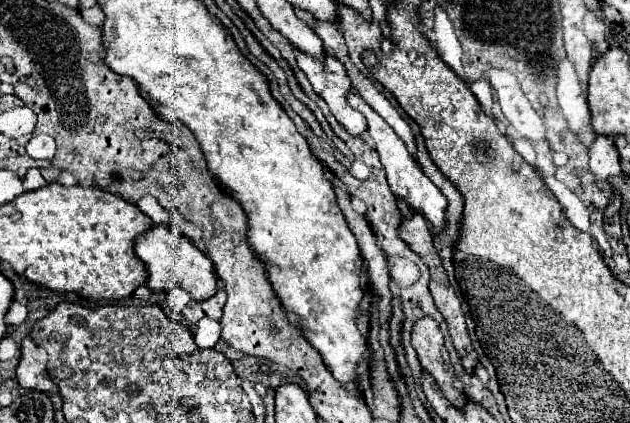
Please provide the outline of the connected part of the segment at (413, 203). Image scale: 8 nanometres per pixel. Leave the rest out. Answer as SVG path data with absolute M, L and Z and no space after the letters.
M351 94L349 98L349 104L359 110L365 118L367 118L367 124L369 124L369 136L373 138L375 142L375 150L381 158L381 164L387 172L387 182L389 182L389 188L391 192L395 194L395 198L401 198L409 210L421 214L437 232L443 232L445 230L445 224L447 224L447 218L445 218L445 210L447 210L447 198L441 194L441 190L423 174L423 170L419 168L419 164L407 154L407 148L403 146L403 142L399 142L399 136L391 130L391 126L387 126L387 122L383 122L383 118L379 118L379 114L375 114L371 110L371 106L367 106L363 102L363 98L359 98L359 94Z

